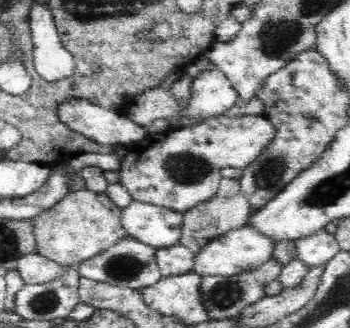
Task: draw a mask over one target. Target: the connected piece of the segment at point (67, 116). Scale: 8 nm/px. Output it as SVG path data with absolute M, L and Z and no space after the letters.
M78 97L68 98L60 102L57 107L57 116L75 133L106 145L130 146L133 143L142 141L149 135L145 126L132 121L126 113L116 112Z

